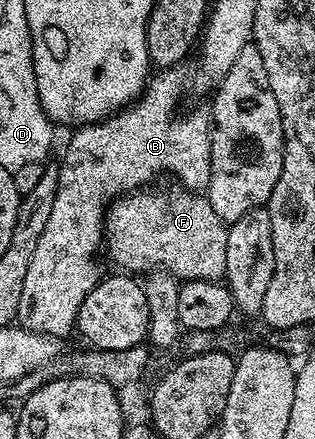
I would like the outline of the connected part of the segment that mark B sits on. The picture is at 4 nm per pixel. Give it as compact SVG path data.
M160 69L155 72L148 80L148 86L144 88L143 95L136 100L135 103L119 110L115 115L108 116L107 119L101 119L99 123L81 126L72 135L72 140L68 143L68 148L64 151L64 160L58 163L60 176L58 177L58 193L54 193L54 210L50 212L50 218L46 221L46 229L42 229L42 237L38 237L38 246L34 248L34 258L30 261L30 269L26 269L26 282L22 285L22 301L18 304L18 313L16 314L19 326L25 327L28 331L34 333L42 333L43 335L55 335L57 337L65 337L71 331L77 330L76 318L80 312L82 301L86 301L96 284L102 278L100 267L95 263L96 250L101 250L102 240L106 235L106 208L110 201L117 197L131 193L137 189L144 189L149 186L148 183L155 177L156 173L162 171L173 171L178 178L181 179L183 186L195 193L207 192L208 182L212 176L212 120L209 112L192 111L189 115L184 115L181 119L176 119L176 106L180 103L180 94L184 91L184 79L179 75L176 69Z

